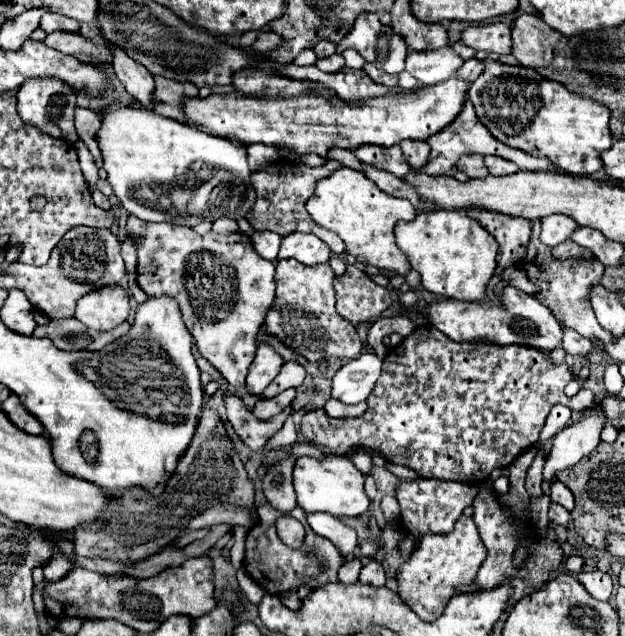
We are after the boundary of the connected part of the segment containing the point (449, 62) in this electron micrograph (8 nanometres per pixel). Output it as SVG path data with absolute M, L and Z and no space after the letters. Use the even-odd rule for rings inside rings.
M450 46L428 52L410 52L406 58L406 70L420 84L436 84L440 80L448 80L448 76L454 76L462 64L464 60Z

